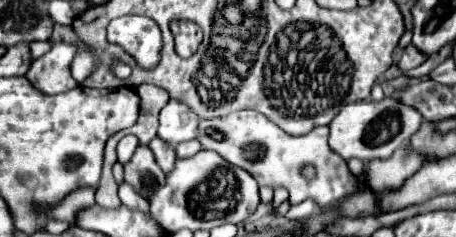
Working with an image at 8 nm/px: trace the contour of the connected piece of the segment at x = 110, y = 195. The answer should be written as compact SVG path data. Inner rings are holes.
M125 130L117 132L115 136L109 138L107 142L107 148L105 148L105 164L103 164L103 176L101 176L101 182L99 182L99 188L97 188L97 204L103 206L103 208L119 208L121 206L121 200L117 196L117 182L111 178L111 168L115 164L115 146L117 142L121 140L121 136L125 136Z

